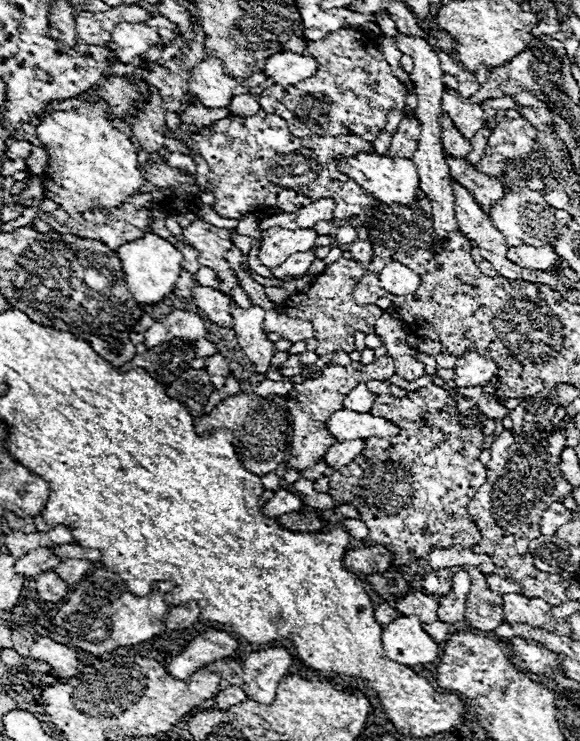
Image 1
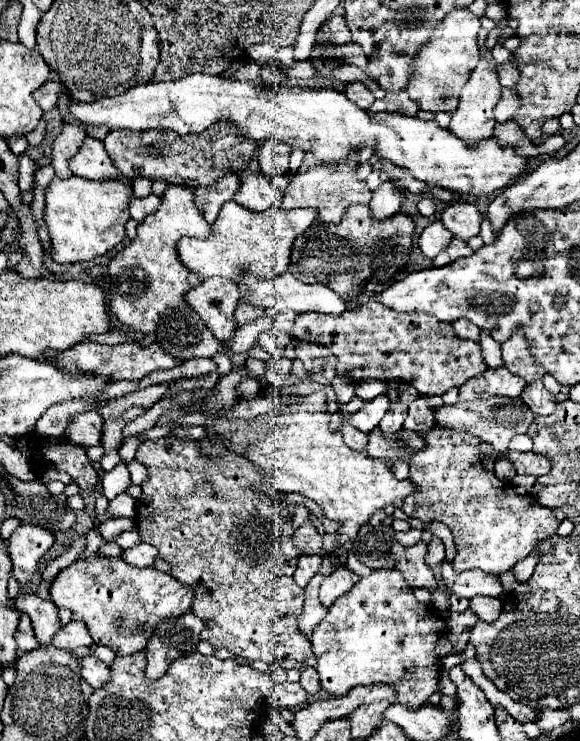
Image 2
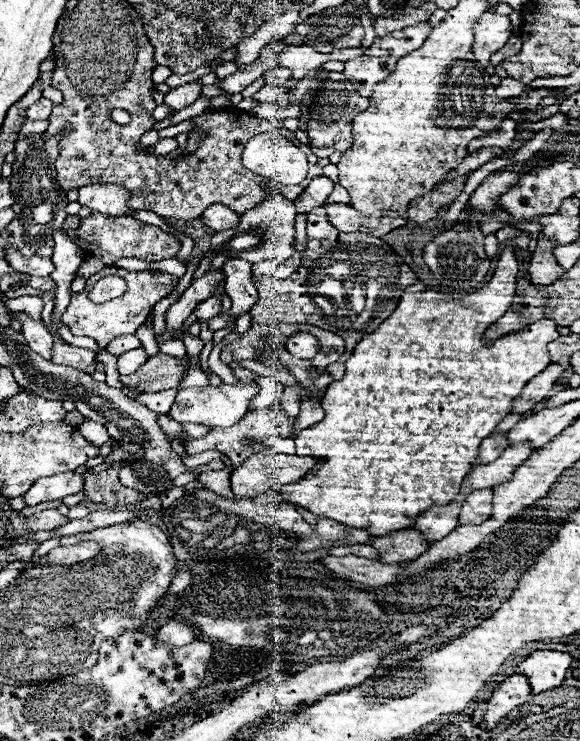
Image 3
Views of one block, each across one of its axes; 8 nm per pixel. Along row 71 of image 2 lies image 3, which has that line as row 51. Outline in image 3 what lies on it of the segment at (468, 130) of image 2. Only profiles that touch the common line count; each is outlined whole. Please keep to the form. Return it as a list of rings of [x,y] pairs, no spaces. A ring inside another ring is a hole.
[[[490,10],[486,14],[482,14],[482,18],[474,26],[472,50],[476,54],[476,60],[482,66],[488,66],[490,56],[508,42],[510,34],[512,34],[512,24],[510,24],[508,16],[502,16],[502,14],[490,12]]]

